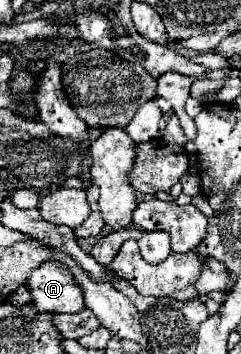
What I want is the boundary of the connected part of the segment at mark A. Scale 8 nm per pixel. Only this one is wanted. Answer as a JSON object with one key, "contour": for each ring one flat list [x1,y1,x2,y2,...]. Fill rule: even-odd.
{"contour":[[47,261,27,279,39,313,81,313,85,299,71,271,59,261]]}

